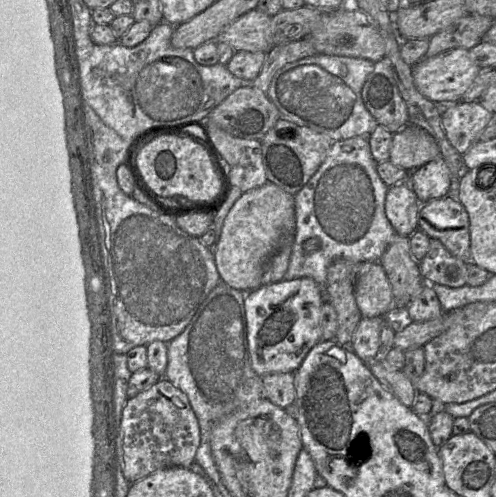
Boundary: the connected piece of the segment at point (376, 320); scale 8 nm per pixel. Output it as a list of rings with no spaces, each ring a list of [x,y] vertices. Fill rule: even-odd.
[[[385,316],[362,318],[353,334],[351,350],[365,363],[381,356],[380,332],[386,323]]]

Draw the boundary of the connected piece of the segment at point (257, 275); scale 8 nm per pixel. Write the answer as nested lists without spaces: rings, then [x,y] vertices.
[[[269,181],[243,193],[227,214],[213,247],[221,281],[242,292],[258,289],[262,286],[261,277],[266,262],[286,238],[294,237],[295,232],[294,195]]]

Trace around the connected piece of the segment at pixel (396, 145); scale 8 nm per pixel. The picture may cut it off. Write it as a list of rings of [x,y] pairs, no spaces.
[[[407,125],[393,134],[389,162],[413,171],[440,156],[434,138],[416,125]]]

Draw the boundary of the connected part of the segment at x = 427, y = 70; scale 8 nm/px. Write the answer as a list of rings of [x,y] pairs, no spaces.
[[[454,48],[433,57],[422,58],[412,66],[412,77],[416,89],[421,95],[438,105],[451,105],[461,102],[464,93],[471,87],[480,71],[473,61],[469,50]]]

